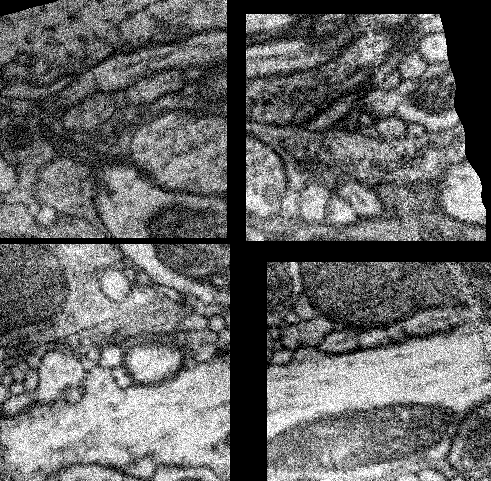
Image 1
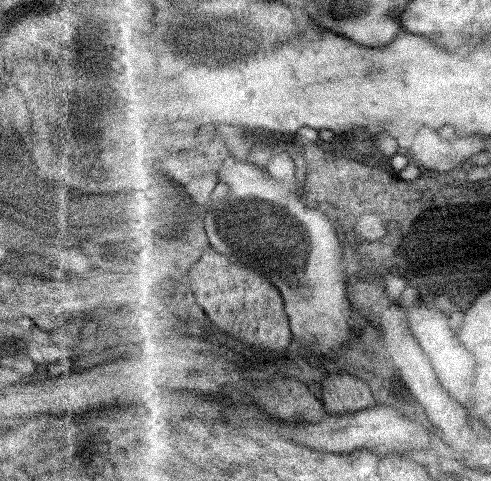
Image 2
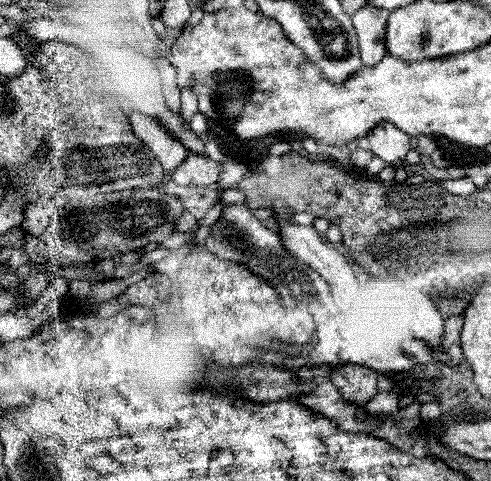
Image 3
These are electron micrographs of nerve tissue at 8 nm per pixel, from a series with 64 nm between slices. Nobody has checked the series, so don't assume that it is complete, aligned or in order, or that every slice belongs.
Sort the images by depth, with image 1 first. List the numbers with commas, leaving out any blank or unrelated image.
1, 2, 3

